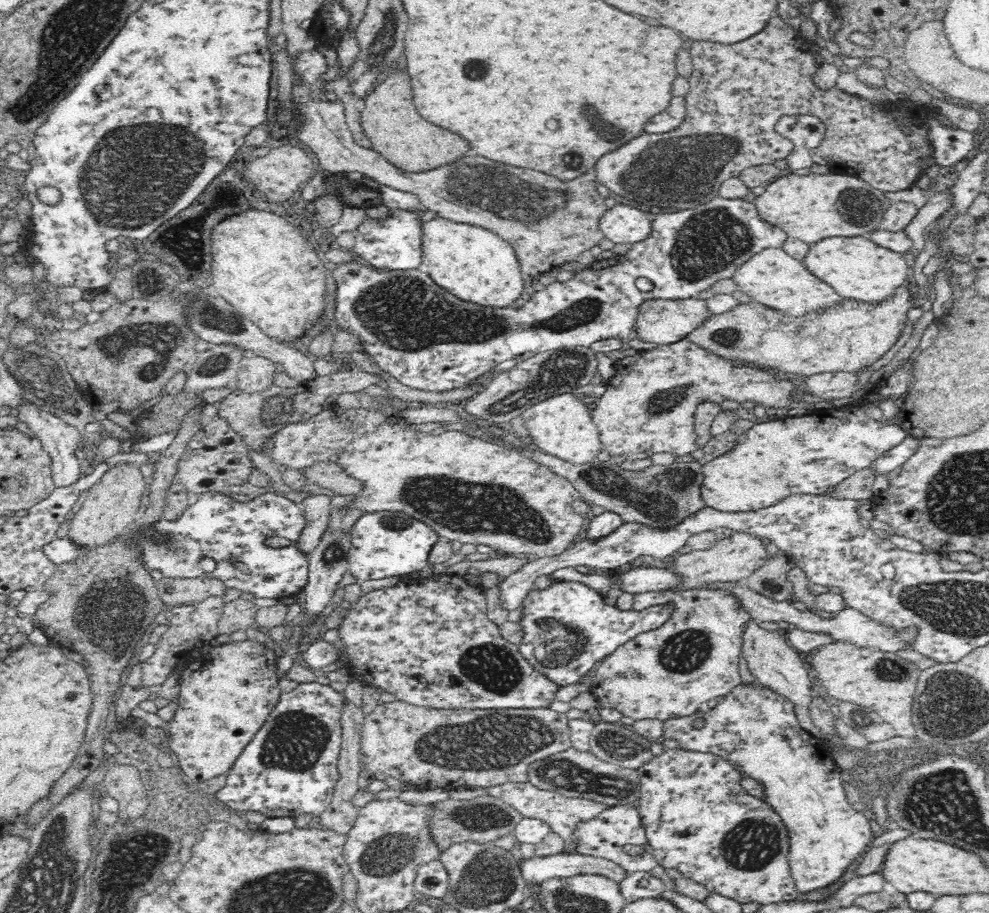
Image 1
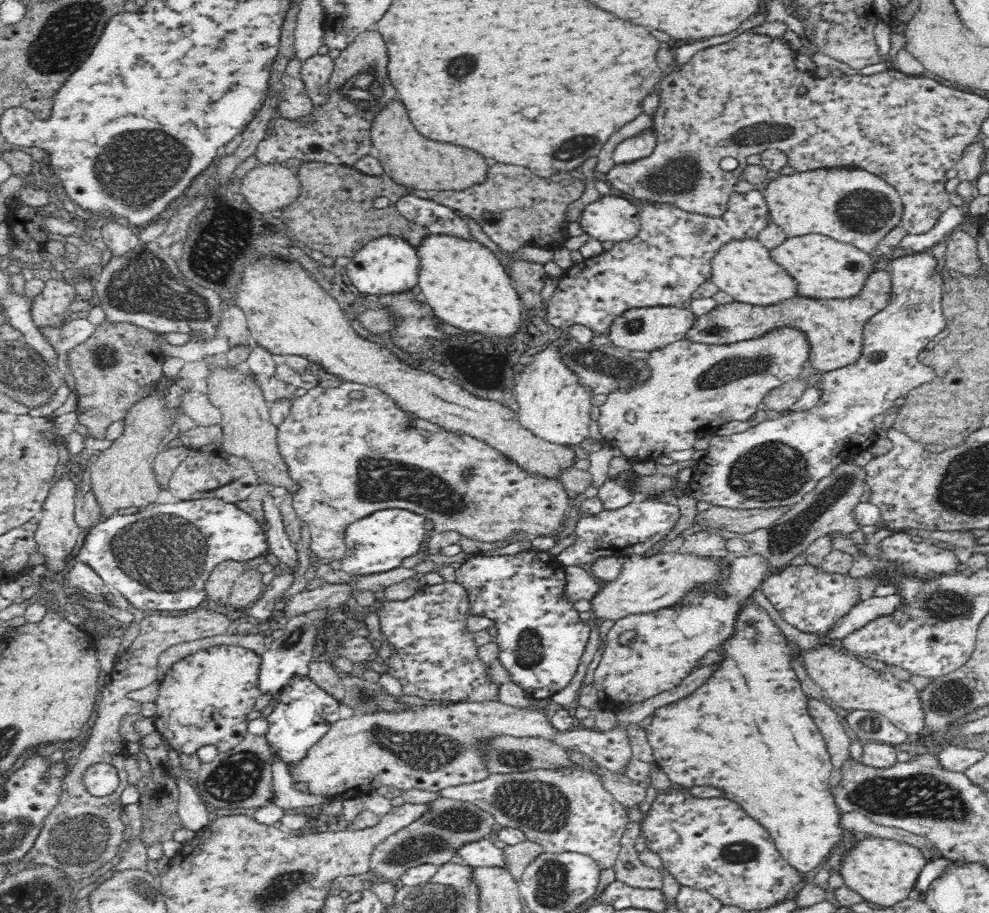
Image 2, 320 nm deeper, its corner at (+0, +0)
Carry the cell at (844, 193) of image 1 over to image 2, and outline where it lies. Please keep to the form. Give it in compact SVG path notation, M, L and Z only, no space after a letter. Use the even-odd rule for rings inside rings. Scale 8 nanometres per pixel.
M819 169L780 176L763 191L772 222L790 238L804 234L824 234L836 240L856 244L872 253L882 240L900 224L905 211L898 191L877 175L861 169ZM854 222L862 222L854 226Z

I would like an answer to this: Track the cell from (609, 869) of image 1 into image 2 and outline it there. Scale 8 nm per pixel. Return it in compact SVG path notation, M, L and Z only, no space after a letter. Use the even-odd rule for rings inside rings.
M489 839L468 842L466 846L460 846L458 856L475 868L508 868L506 852Z

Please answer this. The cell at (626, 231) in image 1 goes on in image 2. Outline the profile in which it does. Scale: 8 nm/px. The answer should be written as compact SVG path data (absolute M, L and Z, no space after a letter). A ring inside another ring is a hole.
M604 195L588 204L579 223L591 238L600 241L623 242L638 235L641 227L638 208L618 195Z

